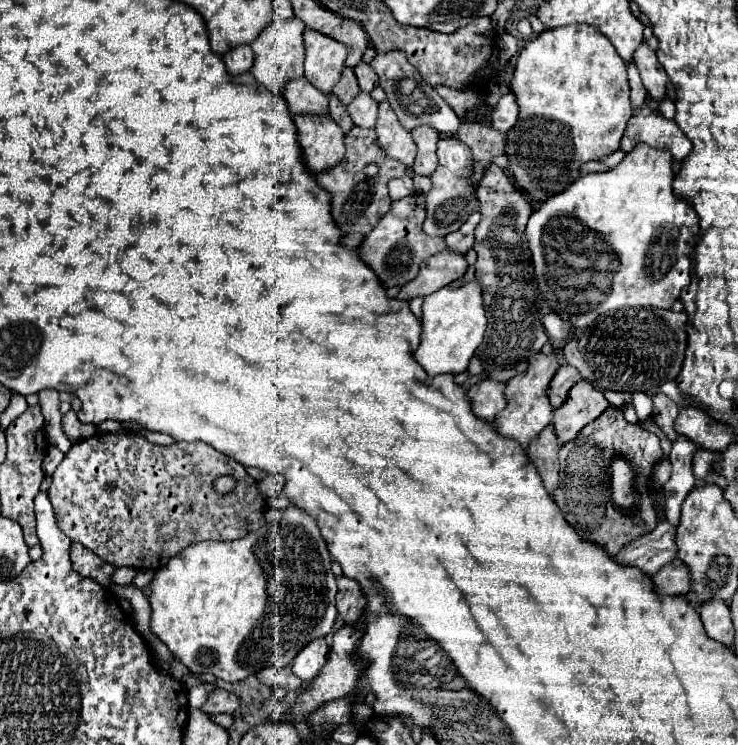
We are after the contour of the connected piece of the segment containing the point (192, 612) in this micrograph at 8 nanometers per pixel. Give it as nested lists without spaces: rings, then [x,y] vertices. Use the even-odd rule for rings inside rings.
[[[289,508],[291,512],[287,514],[287,518],[279,520],[279,522],[267,522],[265,526],[261,526],[255,532],[249,532],[247,536],[239,538],[239,540],[231,540],[231,542],[201,542],[195,546],[189,546],[189,550],[183,550],[181,554],[177,554],[177,558],[173,558],[167,566],[163,566],[155,580],[149,584],[149,602],[153,608],[151,614],[151,630],[161,638],[161,642],[165,642],[169,646],[169,650],[191,670],[191,672],[199,672],[199,674],[207,674],[211,672],[213,676],[225,680],[225,682],[237,682],[237,680],[245,680],[249,674],[257,674],[259,670],[267,668],[267,666],[289,666],[293,662],[293,658],[311,642],[317,638],[323,638],[327,634],[331,634],[335,618],[337,618],[337,610],[335,610],[335,594],[337,594],[337,584],[335,584],[335,576],[331,572],[331,560],[329,560],[329,552],[327,552],[327,544],[321,538],[321,532],[317,528],[317,524],[313,522],[313,518],[301,514],[297,508]],[[261,568],[265,570],[267,578],[269,578],[269,590],[261,590]]]

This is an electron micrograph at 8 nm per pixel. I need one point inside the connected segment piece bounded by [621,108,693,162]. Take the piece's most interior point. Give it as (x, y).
(653, 129)

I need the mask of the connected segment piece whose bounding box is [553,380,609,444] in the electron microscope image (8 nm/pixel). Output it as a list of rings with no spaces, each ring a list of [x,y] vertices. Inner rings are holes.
[[[585,380],[577,382],[569,390],[565,406],[557,408],[553,414],[553,426],[557,430],[557,436],[561,438],[561,444],[573,440],[583,426],[593,422],[607,408],[609,402],[599,386]]]

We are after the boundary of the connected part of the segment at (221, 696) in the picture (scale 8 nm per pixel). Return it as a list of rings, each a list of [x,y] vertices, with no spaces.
[[[217,690],[211,694],[209,702],[203,706],[207,714],[233,714],[241,704],[241,698],[227,690]]]

